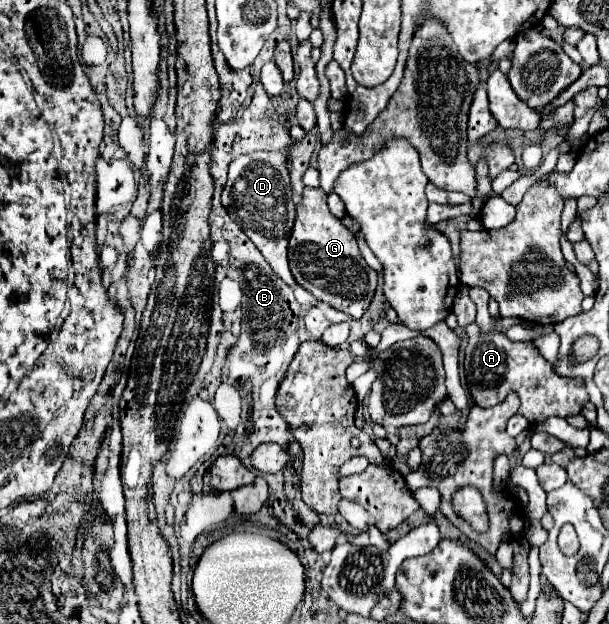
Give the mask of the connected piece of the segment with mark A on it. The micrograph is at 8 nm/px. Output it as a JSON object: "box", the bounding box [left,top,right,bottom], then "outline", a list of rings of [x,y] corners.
{"box":[465,324,589,424],"outline":[[[469,324],[467,334],[469,344],[465,348],[465,374],[467,388],[477,406],[495,406],[507,396],[507,392],[515,392],[521,400],[519,414],[525,416],[530,424],[541,424],[551,416],[567,418],[579,414],[589,402],[583,380],[555,374],[533,342],[513,342],[505,334],[481,334],[477,324]]]}

